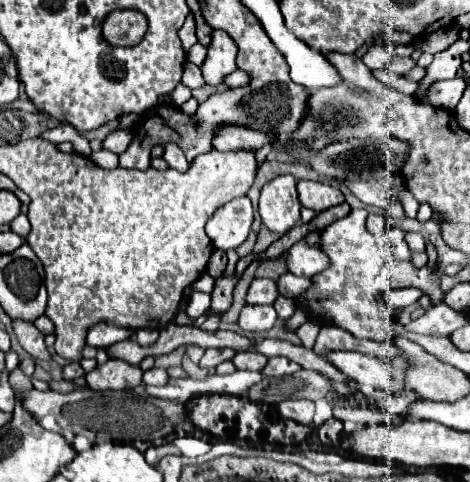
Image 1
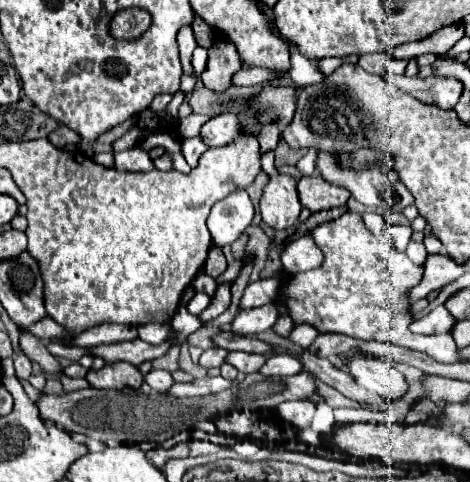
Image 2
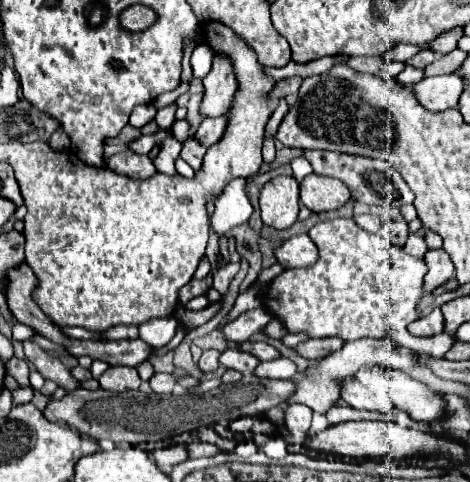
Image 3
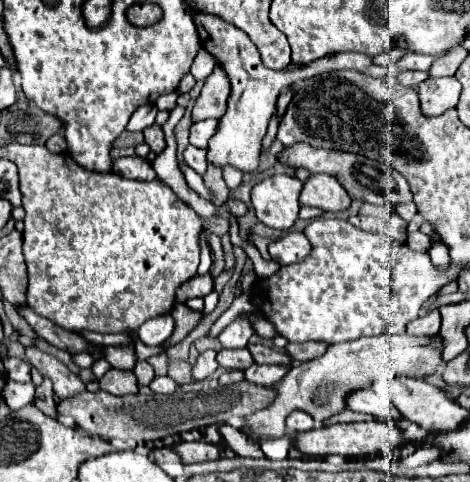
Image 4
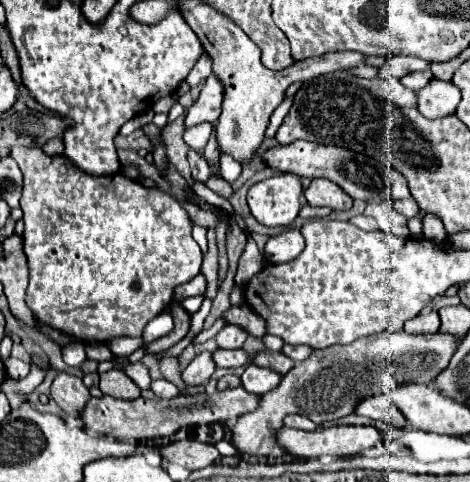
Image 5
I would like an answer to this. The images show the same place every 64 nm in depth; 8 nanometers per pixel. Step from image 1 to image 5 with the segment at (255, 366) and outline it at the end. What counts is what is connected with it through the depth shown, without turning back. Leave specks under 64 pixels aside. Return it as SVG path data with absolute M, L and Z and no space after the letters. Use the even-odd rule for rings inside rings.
M214 350L212 360L216 360L218 368L238 368L248 362L244 350Z

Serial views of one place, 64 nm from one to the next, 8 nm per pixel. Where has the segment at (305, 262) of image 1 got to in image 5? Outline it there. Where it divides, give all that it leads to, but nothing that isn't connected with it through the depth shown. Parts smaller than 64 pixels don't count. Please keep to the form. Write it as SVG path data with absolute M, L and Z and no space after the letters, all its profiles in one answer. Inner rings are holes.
M284 230L278 236L272 236L266 246L264 254L270 264L280 264L296 258L304 250L304 238L298 230Z

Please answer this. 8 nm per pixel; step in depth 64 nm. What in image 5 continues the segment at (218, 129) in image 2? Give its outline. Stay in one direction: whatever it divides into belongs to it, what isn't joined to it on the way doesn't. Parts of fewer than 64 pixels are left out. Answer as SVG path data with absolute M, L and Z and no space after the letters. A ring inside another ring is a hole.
M198 124L198 126L192 126L184 132L184 142L192 148L192 150L202 150L210 138L210 132L212 132L212 126L210 124Z

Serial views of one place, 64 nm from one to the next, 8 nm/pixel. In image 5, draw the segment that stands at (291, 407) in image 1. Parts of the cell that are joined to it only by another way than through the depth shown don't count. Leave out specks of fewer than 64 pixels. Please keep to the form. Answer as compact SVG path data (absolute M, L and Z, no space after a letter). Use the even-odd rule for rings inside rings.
M290 414L290 416L286 416L286 418L284 418L284 426L296 428L296 430L306 430L306 432L312 432L312 430L318 428L312 420L308 420L306 416L300 416L300 414Z

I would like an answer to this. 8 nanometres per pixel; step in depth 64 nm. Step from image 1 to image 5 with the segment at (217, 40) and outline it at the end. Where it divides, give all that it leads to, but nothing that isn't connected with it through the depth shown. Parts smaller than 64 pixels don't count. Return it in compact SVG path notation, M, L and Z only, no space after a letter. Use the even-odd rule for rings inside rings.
M208 76L200 98L188 108L188 114L184 118L184 128L202 124L202 122L216 122L220 116L220 104L222 104L222 96L224 96L224 88L220 84L220 80L216 80L216 76Z

